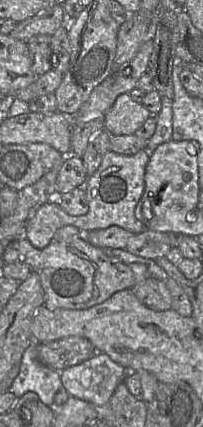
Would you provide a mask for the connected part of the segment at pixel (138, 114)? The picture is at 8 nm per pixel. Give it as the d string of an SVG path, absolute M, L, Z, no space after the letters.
M128 93L117 97L112 107L104 115L104 129L110 135L132 135L151 116L150 112L142 105L135 102Z

